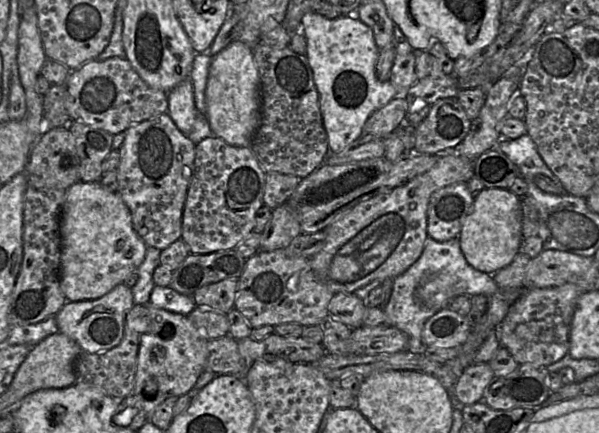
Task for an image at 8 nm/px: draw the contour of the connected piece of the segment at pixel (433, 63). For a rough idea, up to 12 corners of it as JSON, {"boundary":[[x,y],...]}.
{"boundary":[[441,44],[414,49],[419,79],[453,74],[454,60]]}

